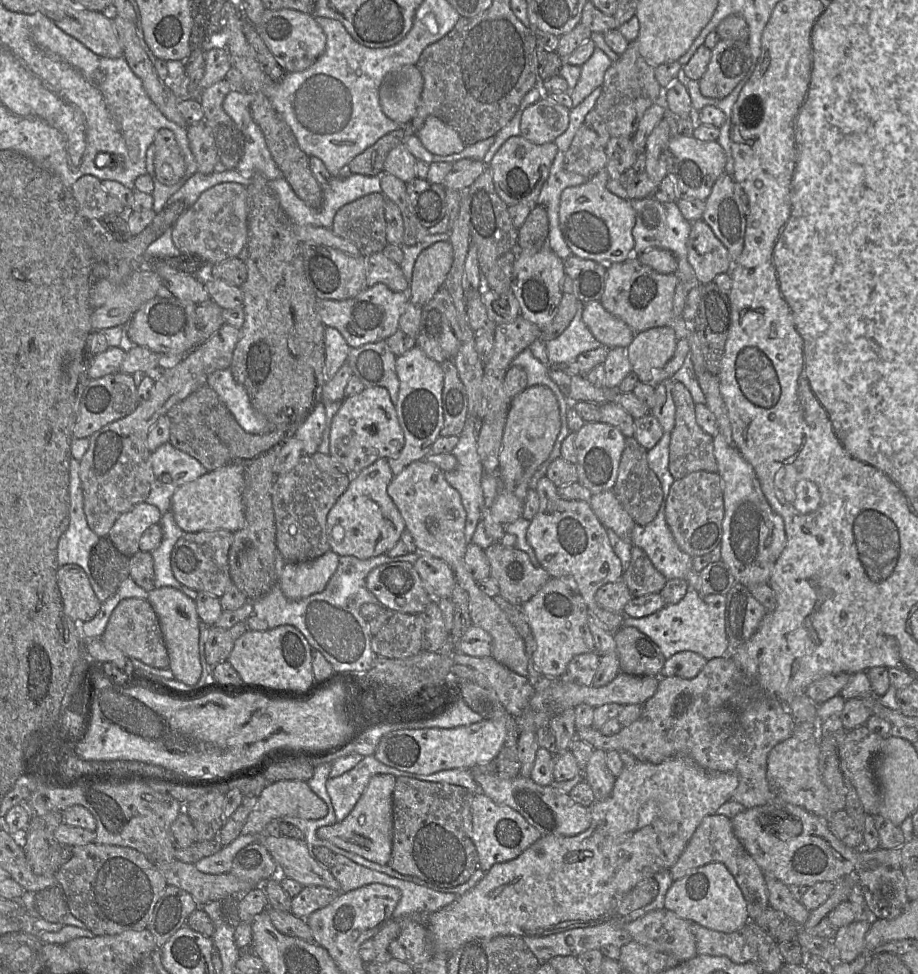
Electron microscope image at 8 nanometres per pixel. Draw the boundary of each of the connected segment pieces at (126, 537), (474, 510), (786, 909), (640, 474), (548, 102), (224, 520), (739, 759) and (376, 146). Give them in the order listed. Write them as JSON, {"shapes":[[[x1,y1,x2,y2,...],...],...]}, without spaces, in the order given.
{"shapes":[[[138,503,117,518,107,537,121,554,131,557,139,551,139,541,145,530,159,523,162,516,156,506]],[[469,416,464,424,458,443,452,450,457,459,457,466,452,471,444,472,447,482,455,488,460,496,462,505,466,511,464,535,466,543,470,543,472,535,485,507,485,500,481,488,483,466,477,452,477,440,475,431,476,417]],[[764,874,764,879,768,891,769,906,798,925,803,925,807,921,810,911,793,897,789,886,772,875]],[[634,436,625,438,618,475,612,490,635,524,644,526,656,517,663,498,662,486,648,465,647,450,637,442]],[[544,96,522,113,520,135,534,144,554,142,570,121,570,109]],[[231,462,208,471,193,481,179,486,171,498,171,512,184,532,228,530,236,532,244,526,242,491,244,474,240,466]],[[730,656,710,659,694,678,660,678,656,692,643,704,640,716,629,726,622,727,618,733,605,736,599,729,591,726,577,729,576,737,594,749,626,751,641,762,658,764,674,756,685,756,707,771,733,772,738,776,739,783,730,800,742,804,746,809,765,805,775,799,766,778,768,754,776,744,791,736,796,721,786,704,765,692,746,706,734,709,731,700,745,686,744,677,745,674]],[[403,128,394,130,376,141,361,154,357,155,347,166,352,174,364,176,382,175,384,162,389,152,400,144,405,144,406,135]]]}

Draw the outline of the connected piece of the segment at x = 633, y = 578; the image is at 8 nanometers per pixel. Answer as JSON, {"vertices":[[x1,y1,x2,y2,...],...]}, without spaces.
{"vertices":[[637,546,631,548,631,560,621,578,633,597,660,593,667,579,656,570,646,553]]}

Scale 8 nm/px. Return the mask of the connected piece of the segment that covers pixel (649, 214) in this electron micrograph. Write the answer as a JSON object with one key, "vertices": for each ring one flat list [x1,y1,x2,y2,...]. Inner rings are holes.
{"vertices":[[653,196,629,200,635,211,635,225,632,235,635,241,634,256,652,248,661,248,674,254,678,261,677,275,681,283,691,286,695,283,694,272,688,260,688,238,692,223,682,215,676,202,660,202]]}

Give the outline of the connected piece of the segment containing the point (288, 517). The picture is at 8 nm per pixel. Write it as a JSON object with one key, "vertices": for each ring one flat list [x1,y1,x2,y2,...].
{"vertices":[[302,455,288,473,275,476,271,498,276,526,276,547,286,562,315,559,330,550,326,520,330,509,348,488,352,476,321,471,312,456]]}

